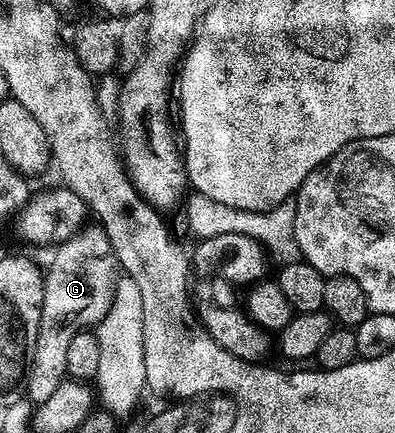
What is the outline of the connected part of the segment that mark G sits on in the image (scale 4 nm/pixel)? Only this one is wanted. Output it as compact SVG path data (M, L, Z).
M85 227L75 237L59 243L44 274L44 299L40 309L38 340L34 340L34 360L28 369L26 397L33 404L42 404L66 380L66 356L70 340L78 332L99 326L110 312L114 296L118 263L110 240L103 228Z

